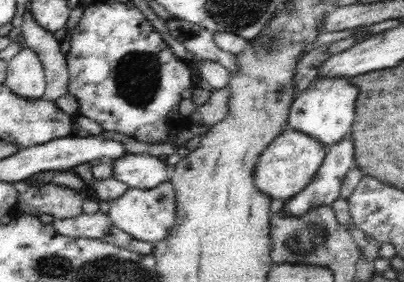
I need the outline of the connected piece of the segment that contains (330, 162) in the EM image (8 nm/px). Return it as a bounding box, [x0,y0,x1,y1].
[281,135,355,216]

